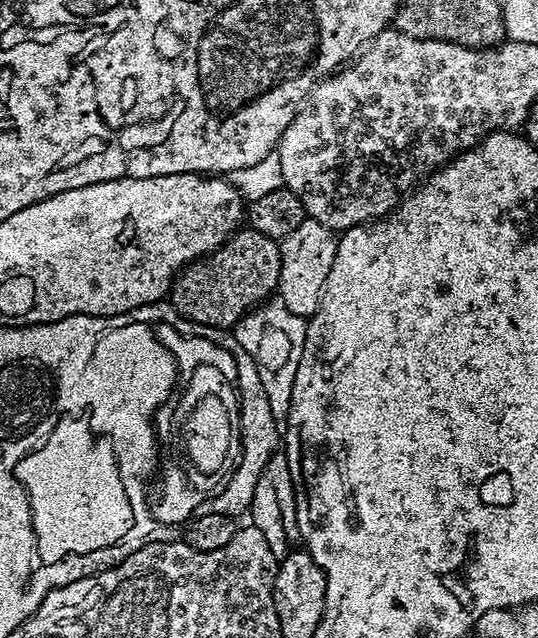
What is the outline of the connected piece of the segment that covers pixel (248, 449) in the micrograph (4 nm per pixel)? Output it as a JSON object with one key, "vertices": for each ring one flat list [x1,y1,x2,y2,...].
{"vertices":[[229,336,224,339,224,348,235,360,236,378,239,383,241,434,243,448,238,457,237,468,232,474,231,482,228,483,228,490,225,493,226,515,239,518,246,515,250,502,255,492,255,484,259,478,266,473,266,466,270,462,276,448,278,451,281,442,281,430,278,421,271,414,271,406,267,403,265,388,262,386,262,379,259,378,258,367,247,350,240,346,237,340]]}

